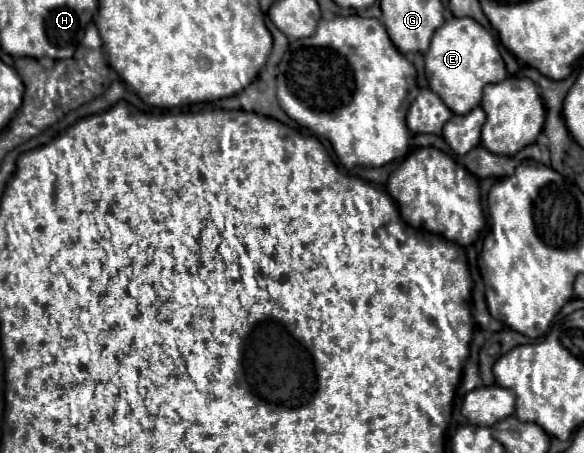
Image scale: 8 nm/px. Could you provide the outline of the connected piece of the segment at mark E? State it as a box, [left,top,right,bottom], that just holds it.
[424,17,507,115]

